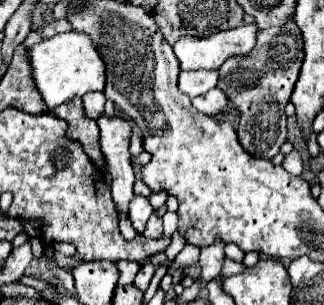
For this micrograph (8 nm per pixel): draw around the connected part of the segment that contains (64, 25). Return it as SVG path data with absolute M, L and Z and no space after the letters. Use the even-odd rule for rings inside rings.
M62 19L62 21L50 21L50 23L46 23L44 27L40 27L38 29L40 33L42 33L42 37L52 37L52 35L56 35L56 33L64 33L64 31L72 31L72 27L70 27L70 23L66 21L66 19Z

